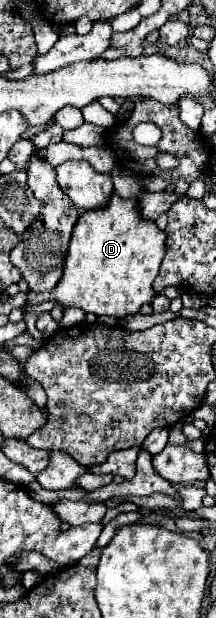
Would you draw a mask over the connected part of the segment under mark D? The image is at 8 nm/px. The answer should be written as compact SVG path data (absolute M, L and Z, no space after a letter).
M113 193L105 207L81 213L73 229L59 287L51 293L29 291L27 305L57 301L63 307L81 307L85 313L125 317L135 315L143 303L151 303L155 297L151 285L167 251L167 233L153 221L143 219L137 201L139 197L121 199Z

